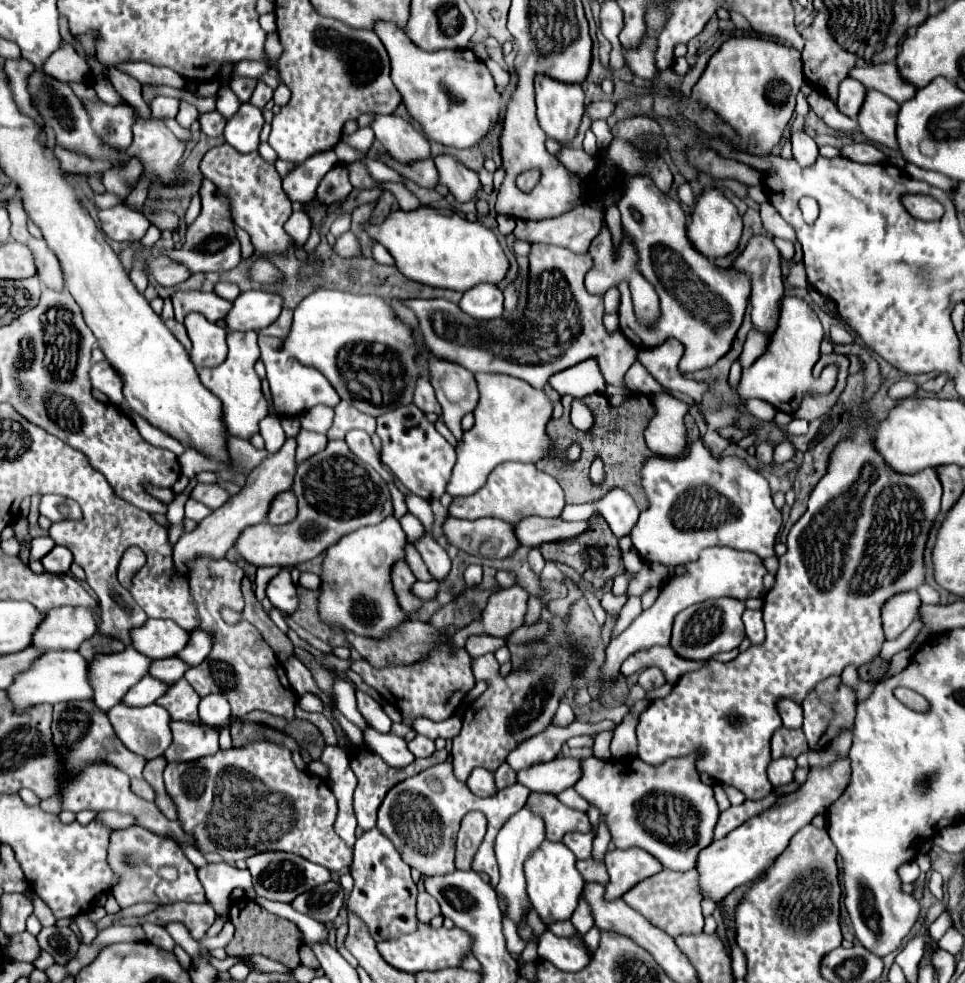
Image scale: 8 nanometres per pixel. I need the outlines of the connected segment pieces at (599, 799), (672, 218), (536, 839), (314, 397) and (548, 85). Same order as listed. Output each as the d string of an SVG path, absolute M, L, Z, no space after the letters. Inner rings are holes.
M696 754L681 756L681 758L669 758L667 762L659 766L651 766L643 762L641 758L627 758L627 760L617 760L615 764L611 760L599 760L599 758L585 758L583 762L583 776L579 782L573 786L579 796L583 796L591 806L595 806L601 816L605 816L605 824L611 832L611 842L617 848L641 848L653 858L661 862L663 868L675 870L675 872L687 872L695 868L697 854L711 844L713 840L713 830L719 818L719 808L715 802L713 786L701 782L699 772L695 768ZM677 802L683 802L683 814L677 808Z
M619 176L623 188L619 200L623 228L631 234L639 254L641 274L655 286L661 314L649 328L643 326L633 314L633 302L629 286L619 284L621 306L619 306L619 328L637 348L653 348L669 338L677 338L683 346L683 358L679 372L689 374L713 366L729 348L741 326L747 300L749 300L749 278L729 268L717 268L709 258L699 254L689 242L685 232L685 214L677 202L665 196L649 176ZM631 208L643 214L643 222L633 220Z
M525 804L517 814L513 814L513 818L509 818L505 822L505 826L499 830L497 840L495 840L495 854L497 854L497 862L499 862L499 874L501 880L495 886L497 894L505 900L505 916L509 920L513 920L515 924L519 924L527 912L529 906L529 896L527 896L527 882L525 882L525 874L523 874L523 862L527 860L527 856L545 840L545 824L543 818L535 812L529 810L529 806Z
M259 334L259 348L261 348L261 360L267 368L267 380L271 386L271 394L273 394L273 404L275 404L275 412L279 416L299 416L301 412L317 406L317 404L327 404L327 406L337 406L339 404L339 396L333 390L333 386L329 384L329 380L315 368L303 366L297 360L281 360L279 356L279 348L281 348L281 338L271 338L271 336L263 336Z
M535 76L535 102L537 118L543 132L557 140L569 142L583 118L583 88L581 84L567 84L551 76Z

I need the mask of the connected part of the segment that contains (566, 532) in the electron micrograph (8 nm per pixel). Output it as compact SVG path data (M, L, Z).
M529 516L515 524L517 540L523 546L541 546L545 542L557 542L563 538L579 536L587 530L587 522L565 522L561 518L537 518Z

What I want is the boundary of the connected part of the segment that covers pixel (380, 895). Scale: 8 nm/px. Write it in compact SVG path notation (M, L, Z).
M377 828L363 832L357 838L349 872L355 880L355 886L345 904L347 912L361 918L361 922L365 922L375 942L399 938L401 934L409 934L417 930L419 926L419 918L415 910L417 886L411 880L411 868L403 862L395 846Z

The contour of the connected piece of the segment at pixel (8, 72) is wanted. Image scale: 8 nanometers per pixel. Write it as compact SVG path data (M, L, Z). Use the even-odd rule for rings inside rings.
M23 58L17 60L17 62L15 62L15 60L7 60L7 62L3 64L5 76L7 76L7 84L9 84L11 92L13 92L13 100L17 102L17 108L19 108L23 114L27 114L27 116L33 119L38 125L43 126L42 118L31 105L31 97L27 90L27 78L34 69L34 65L25 62Z

